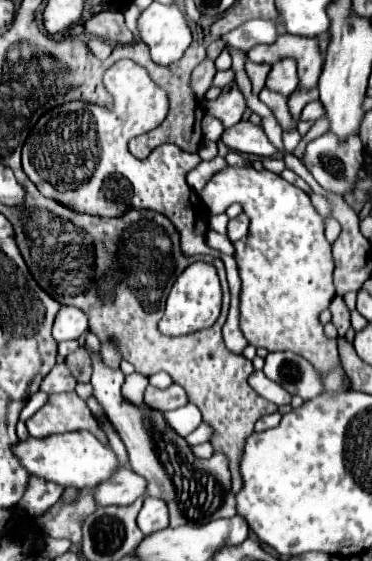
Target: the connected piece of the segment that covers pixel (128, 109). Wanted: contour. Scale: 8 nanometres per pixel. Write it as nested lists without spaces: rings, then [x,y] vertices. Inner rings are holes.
[[[129,59],[117,61],[105,73],[103,81],[105,81],[107,91],[115,97],[115,107],[113,109],[105,109],[101,105],[73,101],[73,103],[65,103],[63,107],[55,107],[51,113],[45,113],[45,121],[37,123],[35,131],[31,131],[31,137],[27,137],[27,141],[23,145],[23,171],[27,173],[27,177],[33,181],[33,185],[45,197],[55,199],[57,203],[67,205],[69,209],[73,209],[77,213],[99,215],[99,217],[121,217],[129,209],[153,209],[153,211],[159,211],[167,219],[171,219],[171,223],[179,229],[183,255],[197,255],[197,253],[201,255],[201,253],[205,253],[205,255],[219,257],[223,261],[223,265],[225,265],[227,281],[229,281],[229,289],[231,289],[231,309],[229,309],[227,323],[225,323],[225,345],[229,347],[229,351],[241,353],[247,347],[247,339],[243,337],[243,333],[239,329],[239,289],[241,289],[241,279],[239,279],[237,263],[235,263],[235,259],[231,255],[223,255],[223,253],[211,249],[205,243],[205,235],[207,235],[205,231],[209,229],[207,227],[207,211],[203,211],[203,201],[187,185],[187,179],[185,179],[187,173],[201,163],[201,157],[185,153],[177,145],[161,145],[161,147],[157,147],[157,150],[153,150],[145,161],[139,161],[137,157],[133,157],[129,153],[129,149],[127,149],[127,139],[155,129],[167,117],[167,111],[169,111],[167,93],[153,83],[149,73],[141,65],[137,65],[137,63],[129,61]]]

